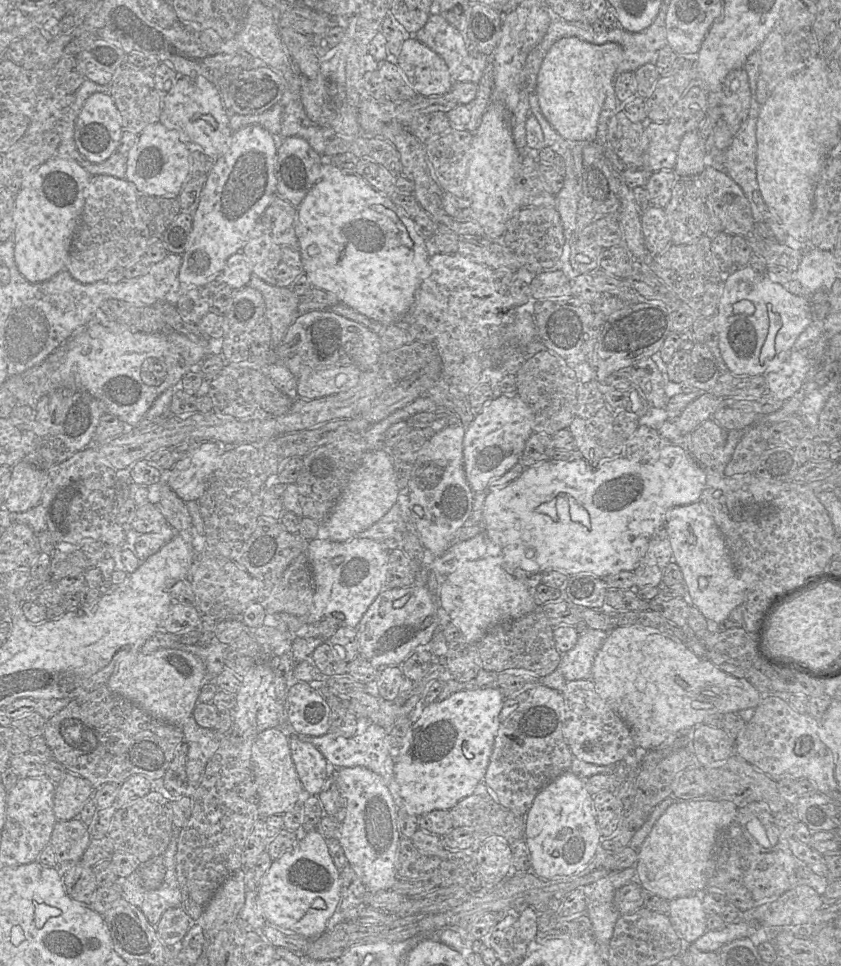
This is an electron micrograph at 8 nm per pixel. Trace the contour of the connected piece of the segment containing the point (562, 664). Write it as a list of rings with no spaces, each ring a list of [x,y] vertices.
[[[588,627],[579,634],[576,645],[561,655],[558,670],[569,681],[591,680],[595,656],[609,632]]]

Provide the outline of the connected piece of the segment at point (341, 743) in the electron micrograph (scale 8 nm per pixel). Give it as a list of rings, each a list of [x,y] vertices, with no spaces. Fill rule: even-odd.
[[[277,701],[277,712],[279,713],[279,727],[284,730],[288,736],[296,736],[303,742],[314,745],[328,761],[330,766],[335,768],[347,767],[364,767],[378,774],[387,788],[397,806],[402,806],[402,800],[399,796],[399,786],[394,776],[394,763],[396,758],[396,747],[392,743],[391,737],[387,734],[387,730],[376,724],[371,723],[362,734],[356,734],[350,738],[334,735],[330,732],[323,736],[313,737],[298,734],[290,722],[286,714],[286,703]]]

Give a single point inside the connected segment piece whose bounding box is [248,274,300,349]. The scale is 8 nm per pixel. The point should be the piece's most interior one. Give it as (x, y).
(281, 305)

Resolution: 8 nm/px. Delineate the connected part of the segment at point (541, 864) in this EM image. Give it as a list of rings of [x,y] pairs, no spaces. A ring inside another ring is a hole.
[[[570,770],[563,772],[536,795],[524,816],[524,841],[531,854],[531,871],[539,878],[552,880],[559,876],[577,874],[596,855],[601,835],[593,807],[593,796],[587,791],[585,780],[575,776]]]

